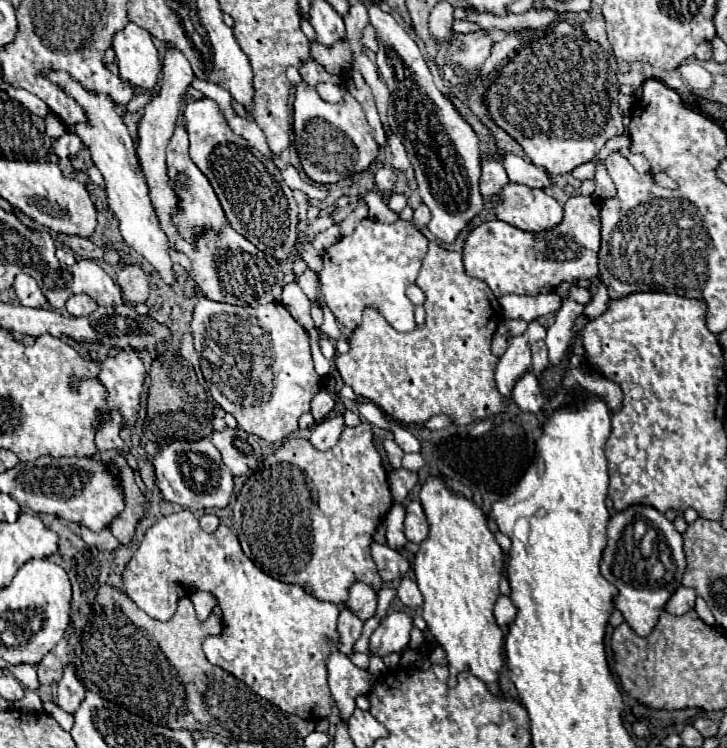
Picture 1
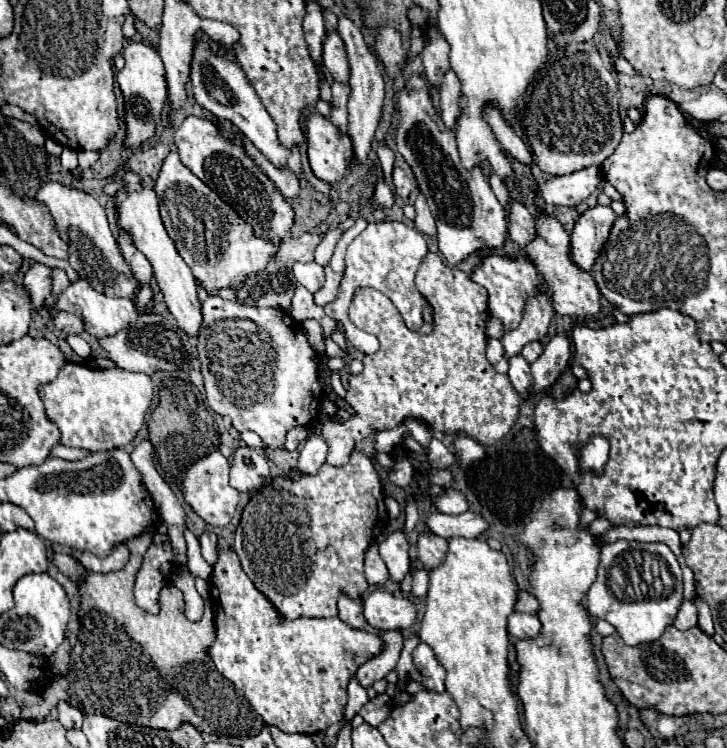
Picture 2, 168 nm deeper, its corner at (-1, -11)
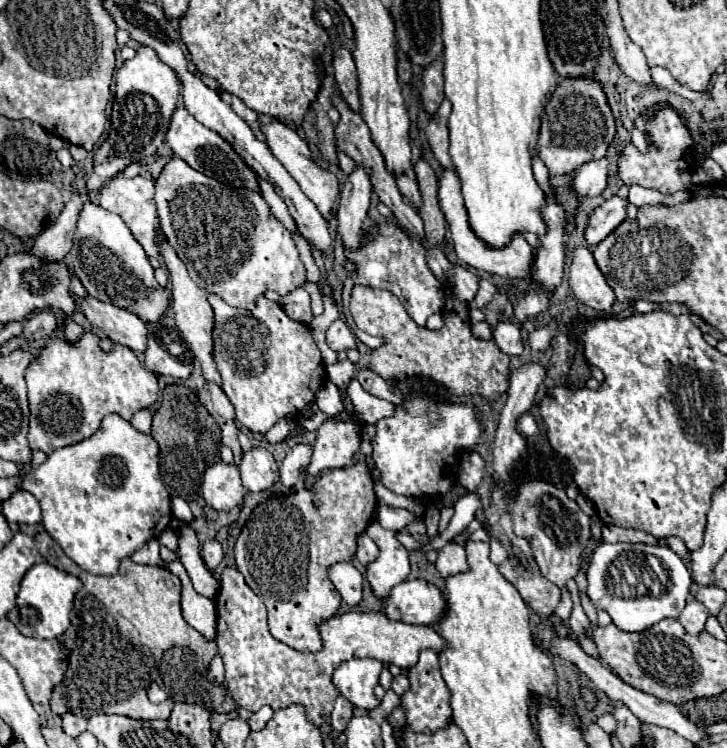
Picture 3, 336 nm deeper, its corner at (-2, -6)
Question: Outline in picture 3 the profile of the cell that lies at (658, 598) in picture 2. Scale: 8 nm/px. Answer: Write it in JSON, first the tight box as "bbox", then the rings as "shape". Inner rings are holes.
{"bbox":[588,543,692,631],"shape":[[[600,543],[588,567],[588,597],[596,609],[608,611],[622,631],[644,631],[666,617],[678,617],[688,601],[692,575],[668,547],[646,543]]]}

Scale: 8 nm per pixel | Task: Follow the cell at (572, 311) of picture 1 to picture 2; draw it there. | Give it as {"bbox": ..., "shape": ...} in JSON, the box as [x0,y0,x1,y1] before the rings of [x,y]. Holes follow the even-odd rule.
{"bbox":[531,334,571,394],"shape":[[[565,334],[553,336],[551,342],[545,346],[543,354],[531,364],[533,392],[539,394],[541,390],[547,390],[557,380],[557,376],[565,370],[569,358],[571,358],[569,338]]]}

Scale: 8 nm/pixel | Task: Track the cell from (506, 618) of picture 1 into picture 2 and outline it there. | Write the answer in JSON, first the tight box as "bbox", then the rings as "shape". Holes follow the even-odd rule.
{"bbox":[509,612,541,640],"shape":[[[513,612],[509,618],[509,634],[525,640],[525,638],[535,638],[541,632],[541,622],[537,616],[529,616],[523,612]]]}

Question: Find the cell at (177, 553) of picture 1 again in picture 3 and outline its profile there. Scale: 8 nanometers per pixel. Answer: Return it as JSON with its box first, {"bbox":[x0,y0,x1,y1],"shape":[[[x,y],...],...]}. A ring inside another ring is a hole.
{"bbox":[214,567,444,727],"shape":[[[226,567],[222,571],[220,591],[214,597],[214,603],[218,615],[216,643],[224,661],[226,683],[234,701],[248,711],[258,711],[262,705],[270,705],[274,711],[288,705],[302,705],[306,709],[308,721],[318,727],[330,721],[334,701],[340,695],[332,683],[332,675],[340,663],[346,663],[354,657],[370,657],[380,659],[384,665],[394,663],[400,669],[410,669],[416,665],[418,653],[422,649],[440,651],[444,647],[444,641],[434,631],[434,627],[390,621],[382,611],[348,611],[320,623],[320,651],[302,653],[290,649],[286,643],[280,643],[270,635],[266,607],[262,599],[248,587],[244,575],[240,575],[236,567]]]}

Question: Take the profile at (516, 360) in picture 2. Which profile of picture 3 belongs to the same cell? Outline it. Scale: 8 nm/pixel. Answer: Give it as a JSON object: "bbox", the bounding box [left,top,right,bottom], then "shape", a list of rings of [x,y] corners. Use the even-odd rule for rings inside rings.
{"bbox":[494,321,524,357],"shape":[[[498,321],[494,325],[494,341],[500,347],[500,351],[504,351],[508,357],[522,355],[522,351],[524,351],[520,327],[516,327],[510,321]]]}

